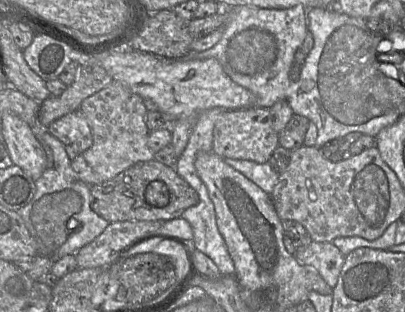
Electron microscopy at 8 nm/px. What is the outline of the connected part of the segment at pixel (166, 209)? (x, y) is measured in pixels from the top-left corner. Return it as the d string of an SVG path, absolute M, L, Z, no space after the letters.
M156 160L138 162L102 184L90 186L91 209L109 223L122 221L169 221L199 202L197 192L178 175L175 167Z

